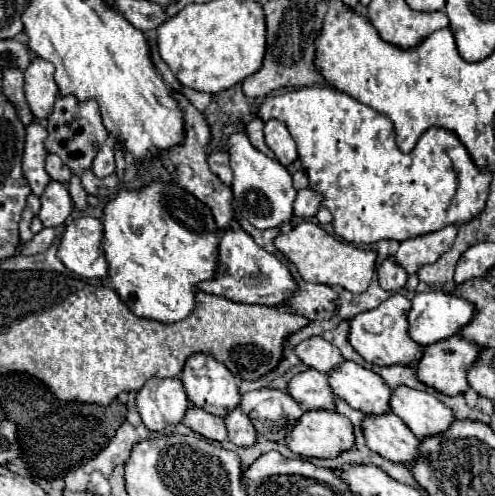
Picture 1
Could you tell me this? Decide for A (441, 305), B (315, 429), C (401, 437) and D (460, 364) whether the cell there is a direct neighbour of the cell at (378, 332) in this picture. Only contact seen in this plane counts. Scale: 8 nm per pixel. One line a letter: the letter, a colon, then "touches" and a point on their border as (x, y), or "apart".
A: touches (408, 325)
B: apart
C: apart
D: touches (419, 358)

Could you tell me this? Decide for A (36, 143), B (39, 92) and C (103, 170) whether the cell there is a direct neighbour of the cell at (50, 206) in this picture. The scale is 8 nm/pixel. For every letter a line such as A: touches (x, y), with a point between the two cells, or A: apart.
A: touches (44, 187)
B: apart
C: apart

